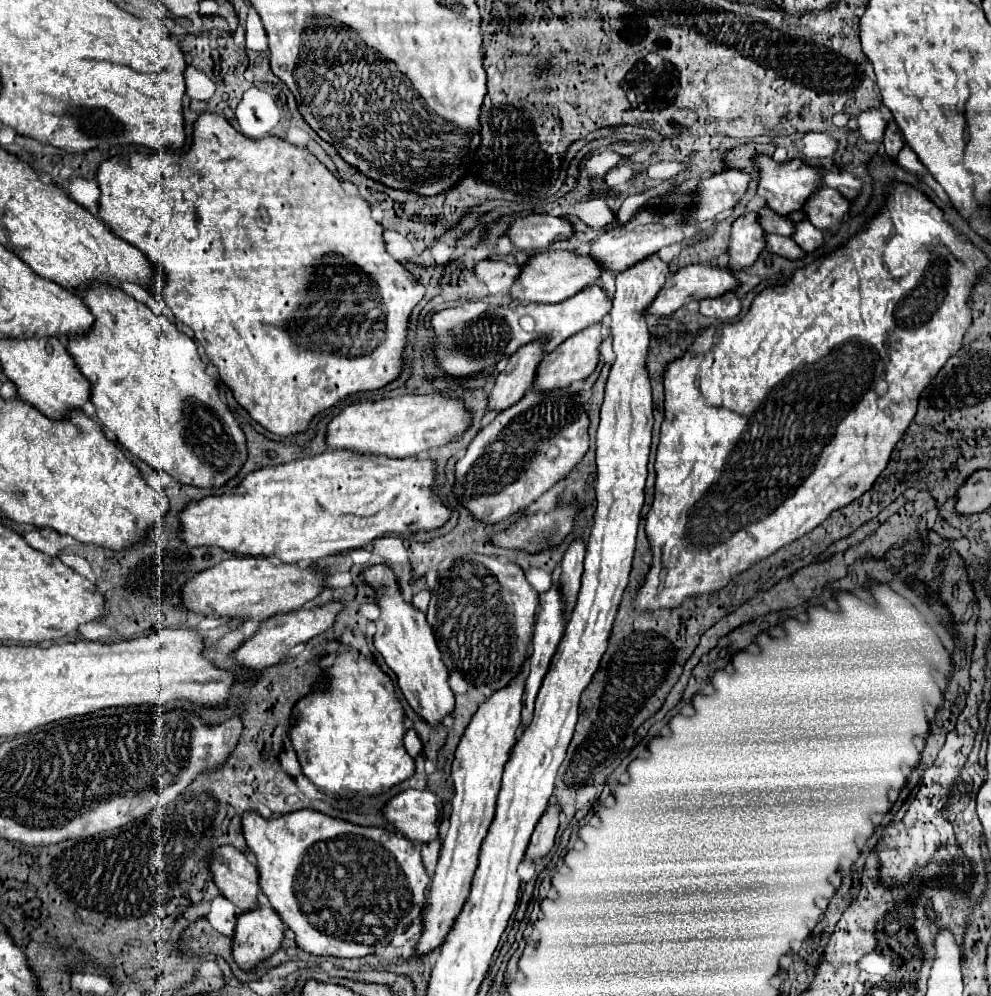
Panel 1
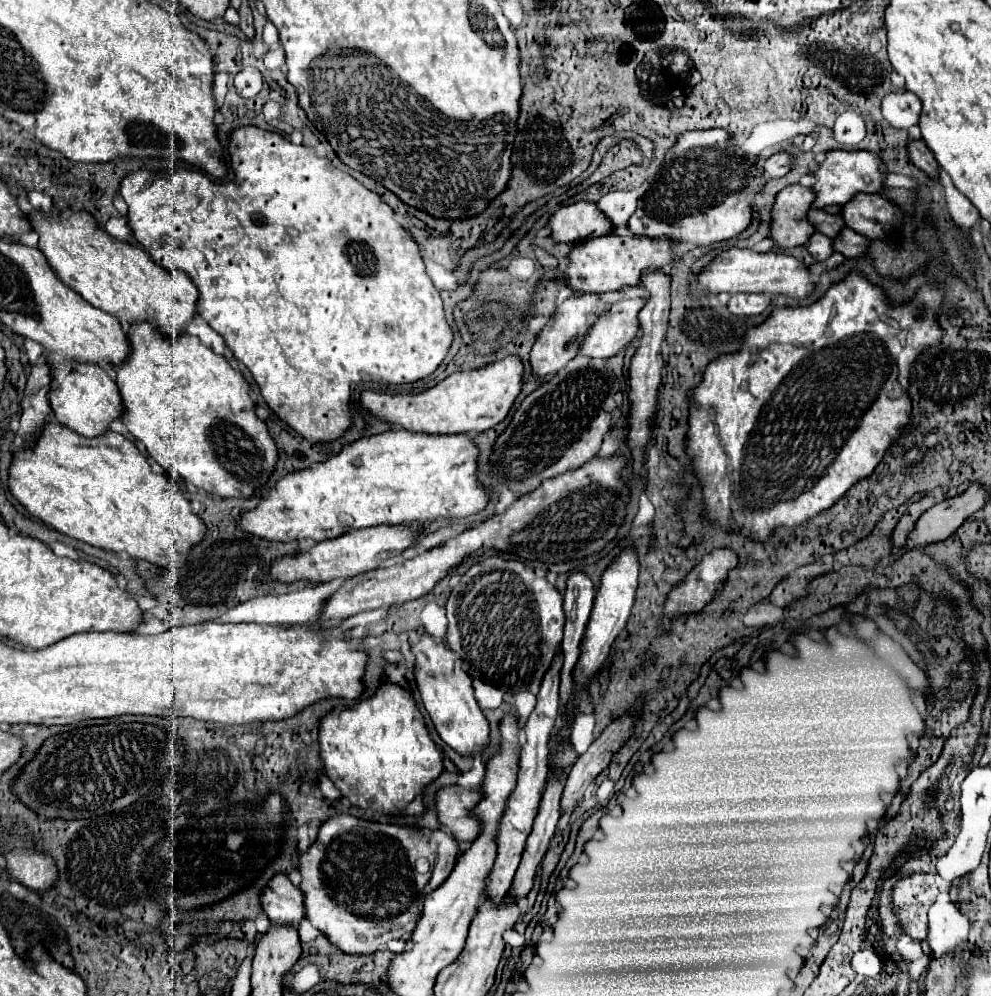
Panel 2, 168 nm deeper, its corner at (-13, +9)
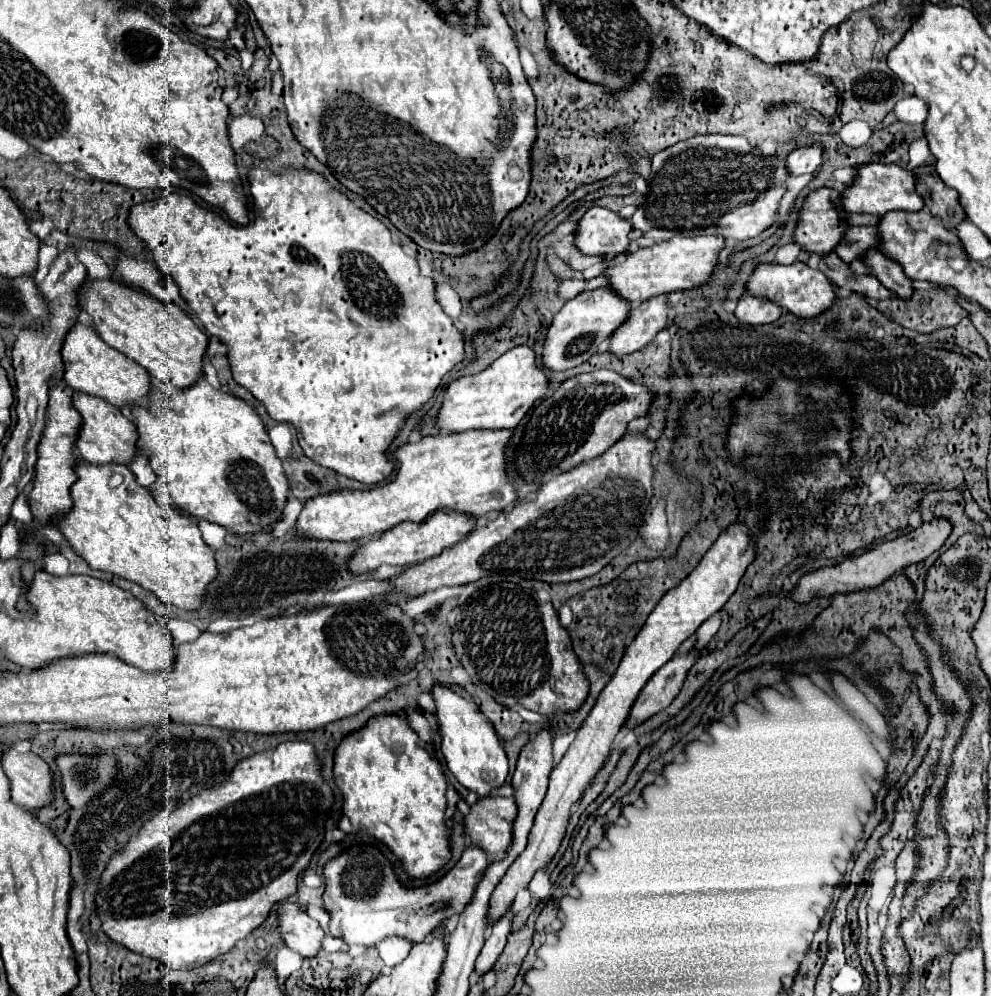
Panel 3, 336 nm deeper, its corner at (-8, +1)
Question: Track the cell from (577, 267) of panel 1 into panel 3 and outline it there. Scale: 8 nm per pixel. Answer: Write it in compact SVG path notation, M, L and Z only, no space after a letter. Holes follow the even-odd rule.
M720 235L710 237L674 237L672 241L664 241L654 247L640 249L630 253L622 265L614 265L606 271L608 287L616 289L616 293L630 303L646 301L656 295L672 293L672 291L686 291L708 283L710 275L714 273L720 253L726 249L726 239Z

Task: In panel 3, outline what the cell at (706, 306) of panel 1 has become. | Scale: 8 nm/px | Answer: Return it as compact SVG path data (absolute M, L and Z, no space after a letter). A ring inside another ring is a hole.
M754 295L742 297L736 307L738 321L748 323L748 325L766 325L766 323L776 321L780 315L782 315L780 305L776 305L768 299L754 297Z

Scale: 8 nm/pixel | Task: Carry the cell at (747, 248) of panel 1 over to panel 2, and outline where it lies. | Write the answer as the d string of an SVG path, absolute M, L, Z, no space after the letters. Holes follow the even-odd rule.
M789 185L775 195L769 223L769 239L779 249L805 245L813 227L807 223L805 213L815 199L813 189L803 185Z

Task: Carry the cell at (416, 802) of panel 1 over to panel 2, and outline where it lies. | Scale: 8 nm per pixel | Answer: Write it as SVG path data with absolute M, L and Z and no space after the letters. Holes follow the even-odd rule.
M449 785L449 787L441 787L437 793L435 793L435 811L437 811L437 819L441 823L441 827L445 827L447 831L453 833L453 837L457 839L459 847L467 847L477 835L479 835L479 823L469 815L471 809L475 807L475 803L479 801L479 791L469 791L469 789L463 789L459 785Z

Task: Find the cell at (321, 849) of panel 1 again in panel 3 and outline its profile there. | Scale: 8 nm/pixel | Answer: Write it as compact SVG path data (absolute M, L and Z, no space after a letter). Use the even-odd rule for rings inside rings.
M354 845L350 851L330 859L324 867L326 891L324 891L324 907L330 913L330 933L342 935L348 945L374 945L376 941L400 935L410 941L424 941L440 923L458 915L468 901L472 901L472 893L476 891L476 881L488 869L488 855L470 845L462 853L460 861L446 873L442 879L424 885L424 887L406 887L396 879L396 873L390 861L376 847ZM434 903L444 903L446 907L436 913L420 913L420 909L428 909Z

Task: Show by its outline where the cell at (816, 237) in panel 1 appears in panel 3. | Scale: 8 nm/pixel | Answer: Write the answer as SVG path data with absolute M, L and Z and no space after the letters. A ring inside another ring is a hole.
M868 251L866 257L864 257L864 263L870 267L870 273L874 277L878 277L880 281L884 281L884 285L890 289L890 291L896 291L896 295L900 299L910 299L912 293L914 293L914 287L912 287L912 279L906 277L904 269L896 263L896 261L890 261L886 255L882 253L876 253L876 251Z

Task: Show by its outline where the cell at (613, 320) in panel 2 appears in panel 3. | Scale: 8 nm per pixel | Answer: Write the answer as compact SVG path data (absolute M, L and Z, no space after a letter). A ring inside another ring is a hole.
M652 297L630 311L628 321L624 321L614 335L610 337L610 353L626 355L644 349L656 333L666 329L670 321L672 307L668 305L668 297Z

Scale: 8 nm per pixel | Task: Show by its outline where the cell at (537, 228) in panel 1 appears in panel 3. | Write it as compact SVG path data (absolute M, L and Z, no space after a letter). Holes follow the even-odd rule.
M592 207L578 223L576 245L586 255L604 255L616 257L630 245L632 223L618 213Z

